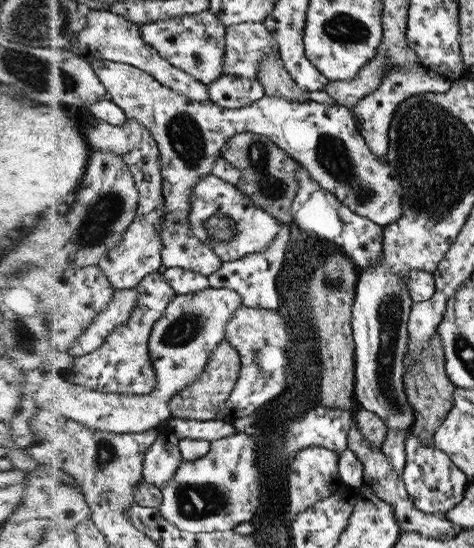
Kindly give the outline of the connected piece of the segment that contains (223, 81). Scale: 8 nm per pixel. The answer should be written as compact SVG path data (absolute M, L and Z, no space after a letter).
M231 74L223 75L209 86L212 100L223 108L245 108L254 105L267 96L267 88L258 77L257 80L239 78Z

